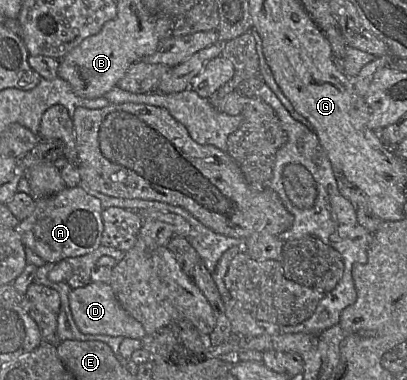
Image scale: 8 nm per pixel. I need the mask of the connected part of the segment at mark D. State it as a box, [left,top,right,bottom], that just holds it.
[69,282,146,340]

